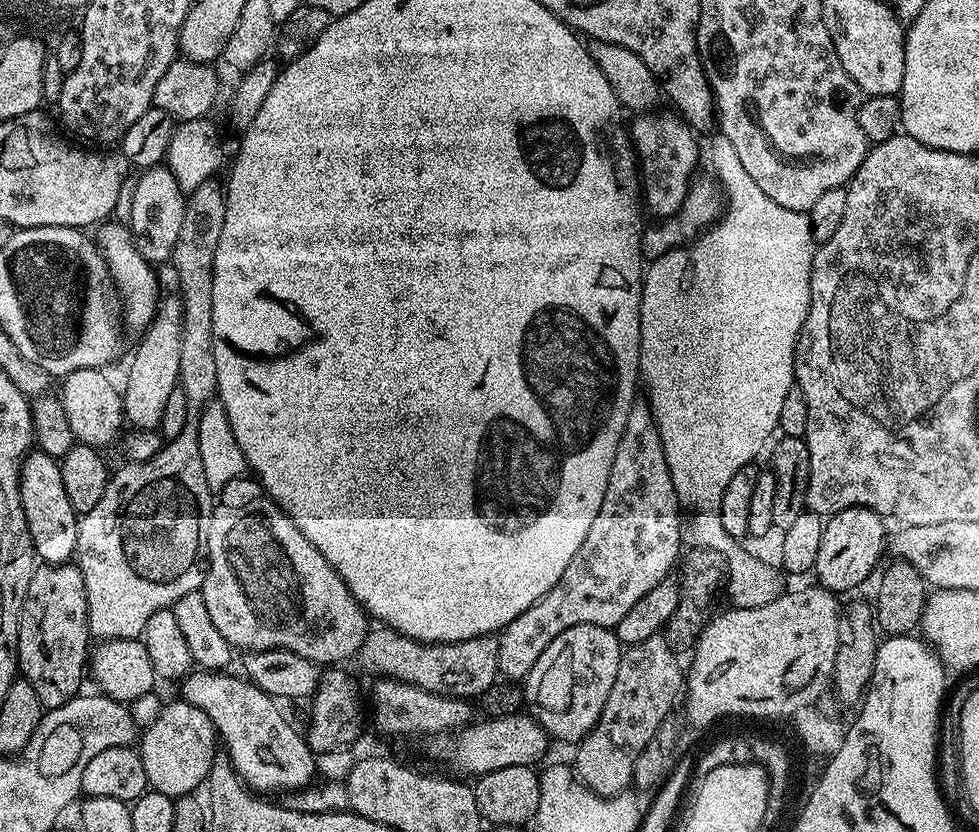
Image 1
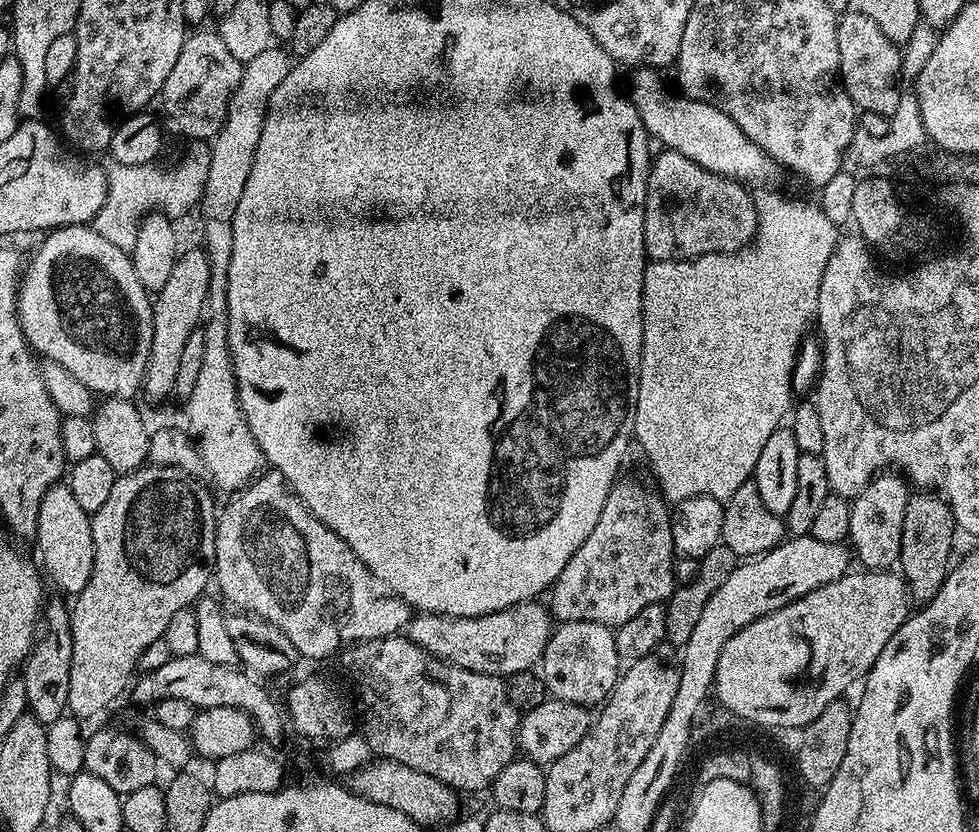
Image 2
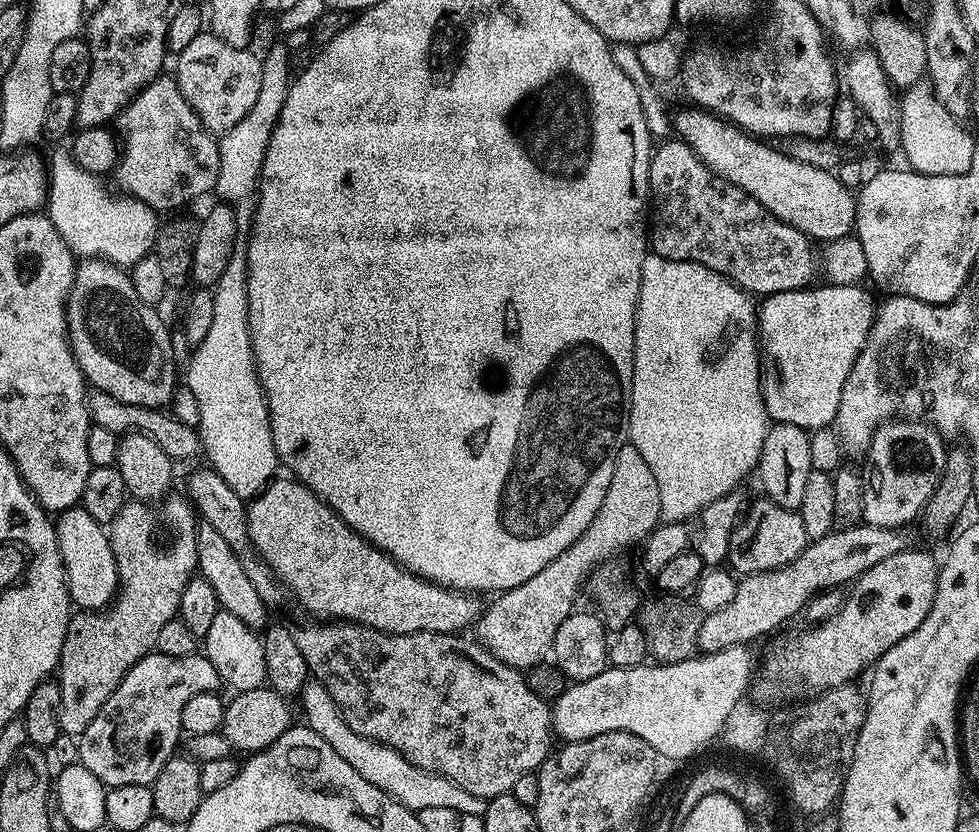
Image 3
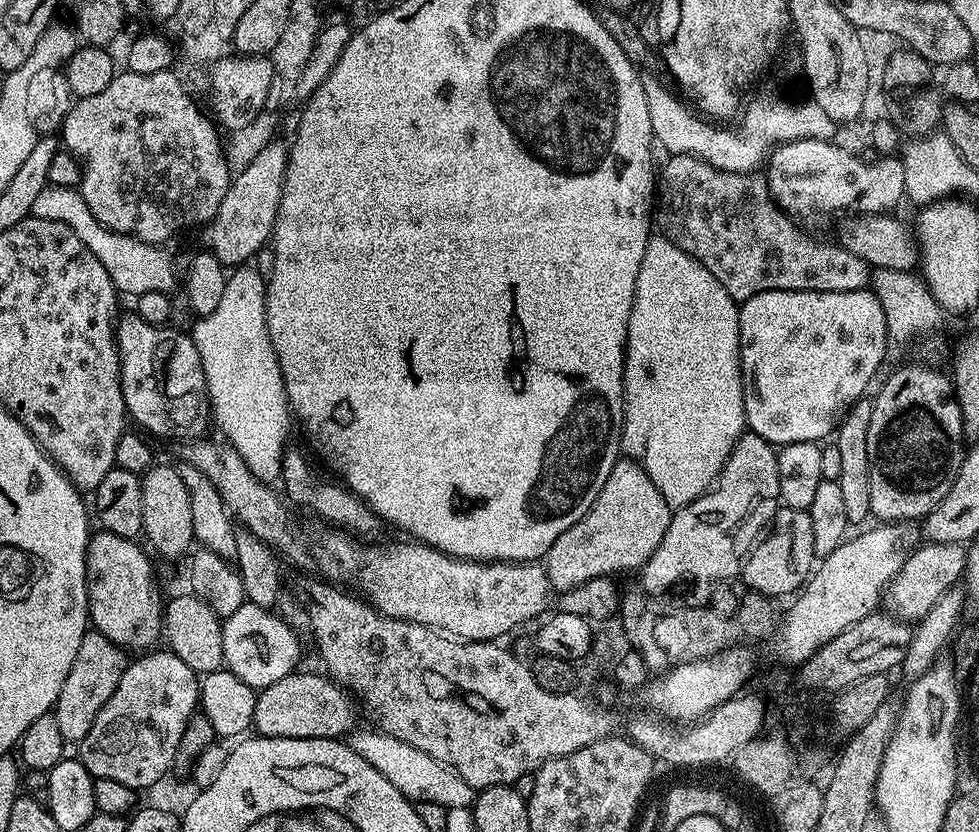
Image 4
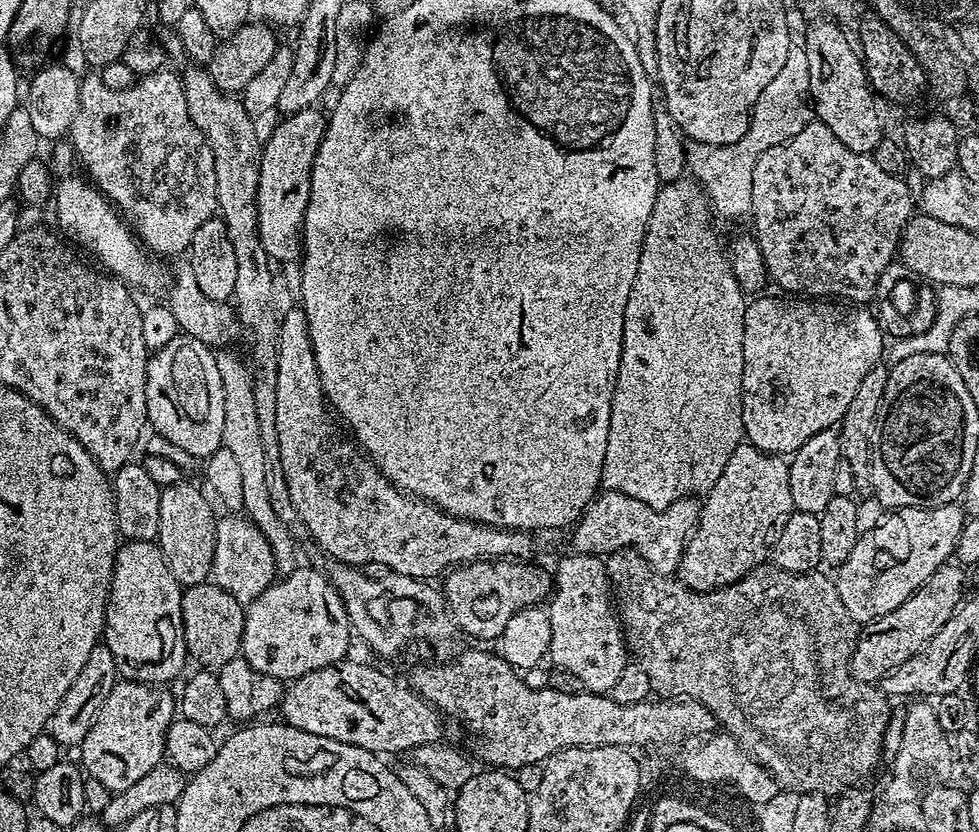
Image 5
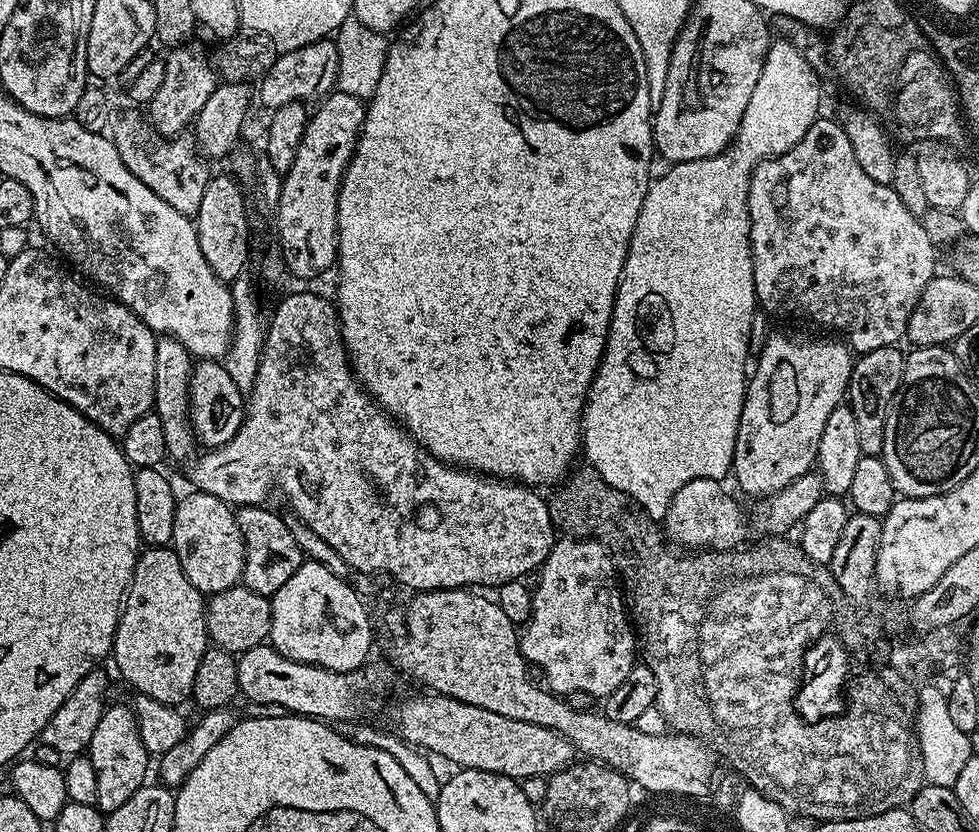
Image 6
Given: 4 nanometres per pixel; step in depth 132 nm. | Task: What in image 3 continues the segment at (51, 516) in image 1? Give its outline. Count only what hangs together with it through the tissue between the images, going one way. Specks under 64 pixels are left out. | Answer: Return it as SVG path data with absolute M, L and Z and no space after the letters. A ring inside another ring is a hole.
M83 506L67 508L54 520L59 550L68 579L68 593L77 609L99 612L116 599L120 575L114 558L112 541L105 525L100 524Z

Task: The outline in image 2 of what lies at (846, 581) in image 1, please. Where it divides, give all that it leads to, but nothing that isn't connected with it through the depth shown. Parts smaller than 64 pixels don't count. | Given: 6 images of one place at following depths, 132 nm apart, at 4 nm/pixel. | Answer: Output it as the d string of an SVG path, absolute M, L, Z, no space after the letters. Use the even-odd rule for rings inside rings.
M877 475L868 487L863 488L851 501L848 540L855 559L857 556L864 563L861 565L868 570L891 569L900 558L902 518L906 514L906 502L910 495L910 488L901 475L888 475Z

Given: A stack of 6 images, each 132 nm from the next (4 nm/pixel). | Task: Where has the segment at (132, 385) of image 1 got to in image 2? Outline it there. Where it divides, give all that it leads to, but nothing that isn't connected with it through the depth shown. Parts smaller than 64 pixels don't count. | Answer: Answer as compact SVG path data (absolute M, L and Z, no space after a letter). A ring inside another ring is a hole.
M203 247L192 248L189 252L181 251L176 257L174 270L170 270L170 279L166 286L155 293L152 300L152 317L154 318L154 342L150 346L150 358L144 375L143 395L152 400L164 400L176 390L178 365L182 359L182 350L186 338L197 331L204 304L209 303L211 287L211 262Z

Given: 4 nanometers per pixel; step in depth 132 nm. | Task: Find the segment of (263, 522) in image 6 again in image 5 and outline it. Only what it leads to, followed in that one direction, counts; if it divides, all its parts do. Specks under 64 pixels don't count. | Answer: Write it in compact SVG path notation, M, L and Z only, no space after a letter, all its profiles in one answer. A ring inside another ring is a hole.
M224 514L216 521L216 541L212 559L211 583L218 585L226 594L231 594L242 605L250 605L262 590L277 579L274 550L254 521L244 514Z

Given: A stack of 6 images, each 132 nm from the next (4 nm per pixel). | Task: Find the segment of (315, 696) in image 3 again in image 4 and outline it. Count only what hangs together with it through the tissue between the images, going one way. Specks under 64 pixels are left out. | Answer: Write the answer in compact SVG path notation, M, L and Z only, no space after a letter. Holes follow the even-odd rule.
M379 730L360 731L353 731L347 737L348 747L353 748L362 758L366 758L366 762L370 762L382 774L382 778L386 778L386 782L398 786L401 794L407 796L409 800L438 803L445 809L467 808L473 803L473 788L457 772L453 772L442 762L430 758L430 754L422 754L422 750L410 746L410 742L402 742Z

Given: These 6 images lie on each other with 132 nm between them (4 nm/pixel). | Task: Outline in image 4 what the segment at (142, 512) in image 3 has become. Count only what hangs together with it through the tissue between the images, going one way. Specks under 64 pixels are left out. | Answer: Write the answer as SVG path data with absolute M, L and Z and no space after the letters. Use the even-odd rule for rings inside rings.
M89 630L82 638L82 646L78 646L78 655L74 657L74 666L70 666L70 674L66 674L66 683L62 686L62 694L58 694L58 702L54 714L58 718L58 726L62 730L62 738L82 742L86 734L90 734L90 726L94 718L106 706L110 694L118 686L124 669L130 660L125 649L110 642L95 630Z

